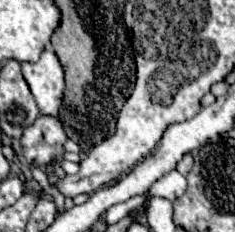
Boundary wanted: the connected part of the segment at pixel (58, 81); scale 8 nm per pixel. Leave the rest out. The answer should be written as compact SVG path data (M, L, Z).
M46 45L36 63L22 63L22 75L40 107L40 113L56 117L64 93L64 71L54 49Z

